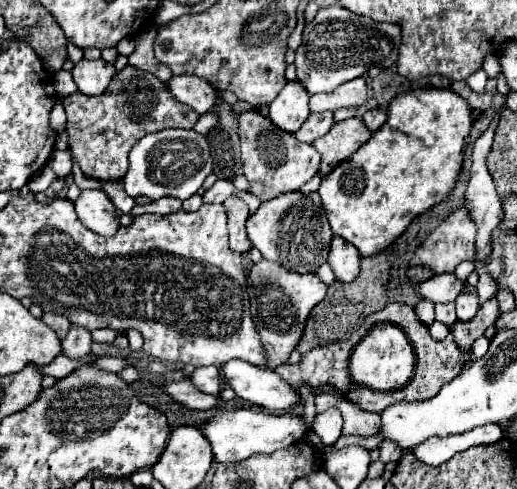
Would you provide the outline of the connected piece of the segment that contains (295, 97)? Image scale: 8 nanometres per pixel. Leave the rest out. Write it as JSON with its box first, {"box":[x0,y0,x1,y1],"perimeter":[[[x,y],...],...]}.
{"box":[268,81,308,131],"perimeter":[[[288,81],[278,97],[270,103],[270,113],[268,117],[272,119],[274,125],[278,125],[284,131],[298,131],[300,125],[308,117],[308,91],[302,87],[298,81]]]}

